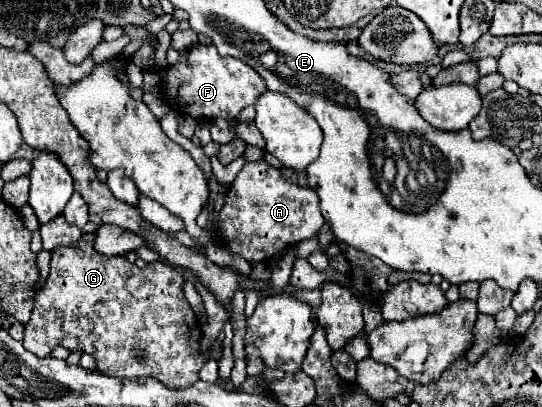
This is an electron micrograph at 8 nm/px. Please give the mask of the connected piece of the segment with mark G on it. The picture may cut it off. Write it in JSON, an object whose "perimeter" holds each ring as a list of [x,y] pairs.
{"perimeter":[[[87,232],[77,244],[57,246],[51,252],[51,272],[35,296],[31,320],[25,324],[23,346],[37,356],[49,356],[55,346],[87,352],[95,356],[97,370],[105,376],[151,376],[165,386],[185,388],[199,380],[199,370],[205,364],[199,356],[199,328],[199,320],[183,296],[183,278],[173,268],[149,262],[147,268],[141,270],[125,256],[97,254],[97,250],[93,250],[93,232]]]}

